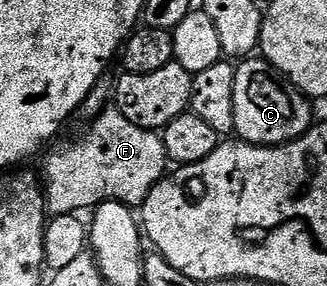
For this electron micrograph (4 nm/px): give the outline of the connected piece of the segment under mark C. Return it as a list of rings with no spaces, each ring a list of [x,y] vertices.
[[[252,56],[235,72],[233,116],[235,134],[254,146],[285,146],[311,129],[311,106],[307,95],[288,82],[266,58]]]

